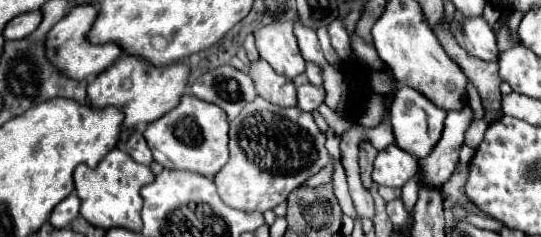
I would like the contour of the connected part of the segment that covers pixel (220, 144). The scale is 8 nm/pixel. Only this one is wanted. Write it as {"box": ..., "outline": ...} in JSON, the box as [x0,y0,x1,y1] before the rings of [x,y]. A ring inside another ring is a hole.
{"box":[143,95,229,179],"outline":[[[183,95],[179,105],[167,115],[149,123],[143,135],[149,143],[149,149],[153,151],[155,161],[161,163],[165,169],[185,169],[199,175],[207,175],[211,179],[229,159],[229,123],[225,119],[225,111],[215,107],[213,103],[201,101],[193,95]]]}

